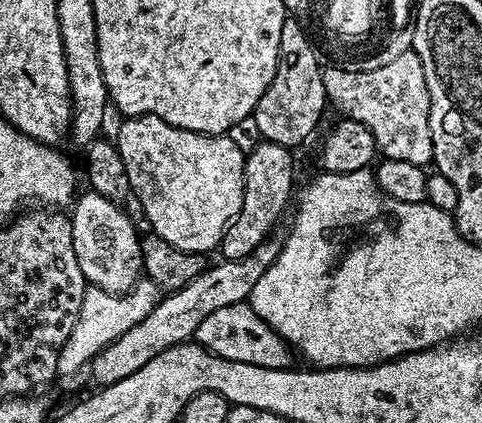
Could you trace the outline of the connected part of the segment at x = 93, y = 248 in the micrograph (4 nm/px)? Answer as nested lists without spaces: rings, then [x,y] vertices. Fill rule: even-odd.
[[[93,192],[79,197],[73,203],[72,240],[76,248],[76,260],[80,260],[80,272],[84,272],[87,283],[95,290],[109,294],[126,294],[139,285],[142,269],[142,243],[140,230],[125,214],[117,202]]]

